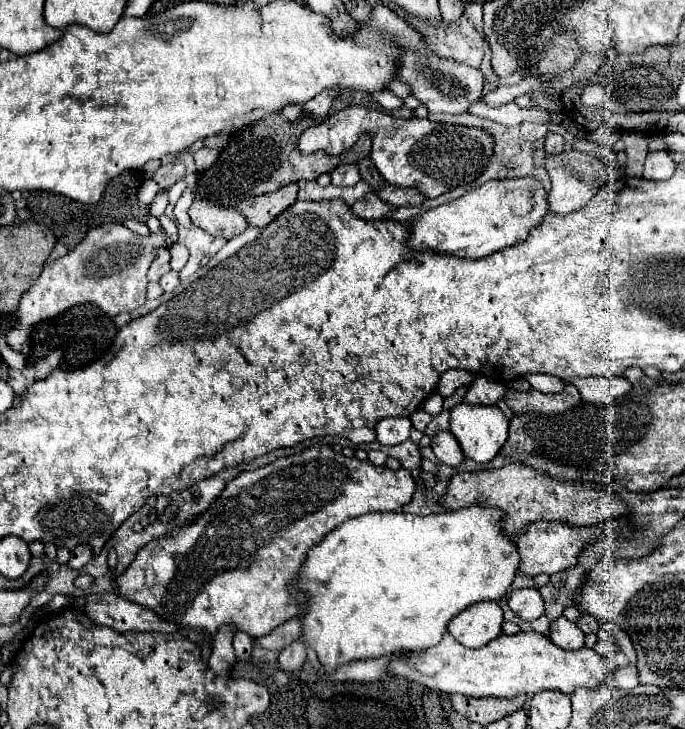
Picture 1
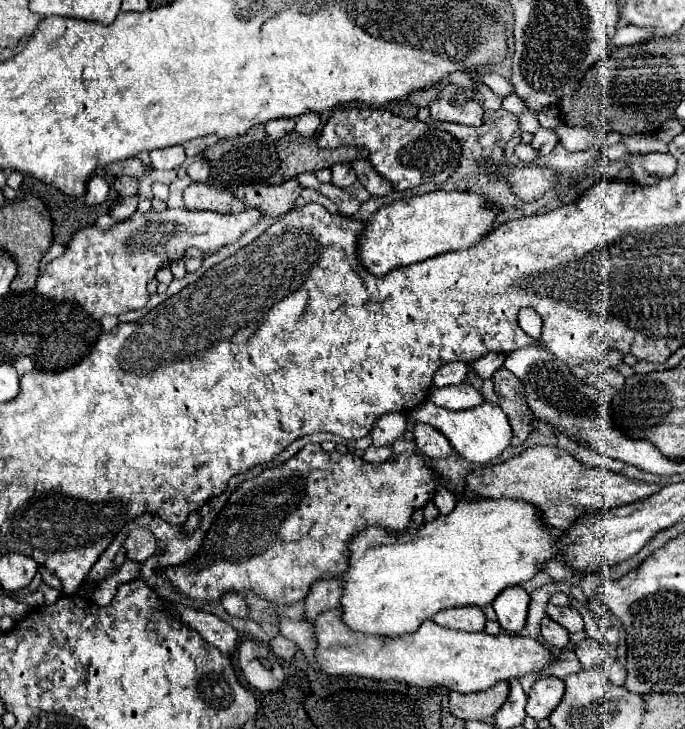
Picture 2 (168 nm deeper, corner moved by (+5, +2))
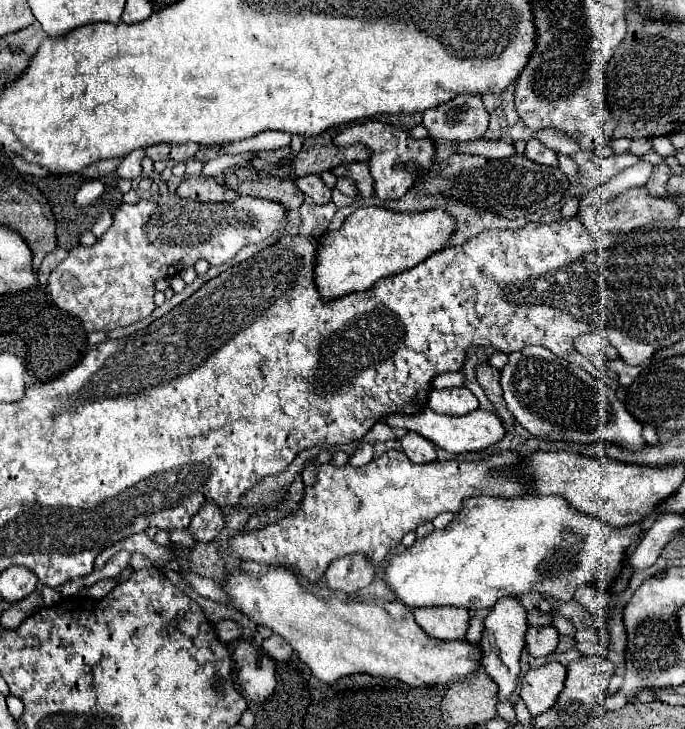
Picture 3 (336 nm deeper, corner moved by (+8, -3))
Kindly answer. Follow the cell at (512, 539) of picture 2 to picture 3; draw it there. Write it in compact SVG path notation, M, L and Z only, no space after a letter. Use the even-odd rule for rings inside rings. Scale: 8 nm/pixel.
M519 495L519 497L469 497L463 501L461 511L445 527L437 529L425 539L417 539L413 547L399 555L393 555L385 567L383 579L395 591L401 603L407 607L427 605L457 605L469 611L489 609L501 597L521 597L531 591L553 597L557 601L571 601L577 587L585 587L603 577L617 577L623 569L625 551L637 545L641 539L641 525L627 525L613 529L589 517L577 513L563 497L557 495Z

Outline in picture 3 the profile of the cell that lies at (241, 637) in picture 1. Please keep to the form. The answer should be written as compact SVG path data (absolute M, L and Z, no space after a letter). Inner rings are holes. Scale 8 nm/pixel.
M221 621L217 627L217 637L223 641L223 643L229 643L233 639L239 639L241 637L241 625L237 621Z

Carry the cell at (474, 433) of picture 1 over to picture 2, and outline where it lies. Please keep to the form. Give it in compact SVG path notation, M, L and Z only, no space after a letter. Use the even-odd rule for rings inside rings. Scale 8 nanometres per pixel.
M424 402L420 408L408 412L408 416L410 420L432 424L436 430L440 430L448 438L452 448L462 458L466 458L468 462L476 462L476 464L486 464L494 460L496 456L500 456L500 452L510 444L510 438L512 438L512 430L510 430L506 414L496 404L490 404L490 402L484 402L468 410L456 410L456 412L440 408L432 402Z

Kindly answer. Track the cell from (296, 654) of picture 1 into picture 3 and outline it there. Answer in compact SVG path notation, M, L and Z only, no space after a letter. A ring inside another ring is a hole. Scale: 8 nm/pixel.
M271 635L271 637L263 639L261 647L265 649L267 655L271 655L277 661L287 661L291 657L291 653L293 653L291 645L283 637L279 637L279 635Z

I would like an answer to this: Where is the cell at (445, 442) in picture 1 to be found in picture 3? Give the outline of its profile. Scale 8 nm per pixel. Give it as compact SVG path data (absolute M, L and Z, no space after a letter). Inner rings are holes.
M409 431L405 437L401 437L401 449L413 463L431 463L437 459L435 445L413 431Z

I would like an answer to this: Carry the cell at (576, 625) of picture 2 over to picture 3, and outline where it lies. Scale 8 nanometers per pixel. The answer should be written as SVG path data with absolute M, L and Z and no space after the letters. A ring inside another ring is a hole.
M531 609L527 611L527 625L531 627L545 627L545 625L551 625L551 615L549 613L543 613L541 609Z

